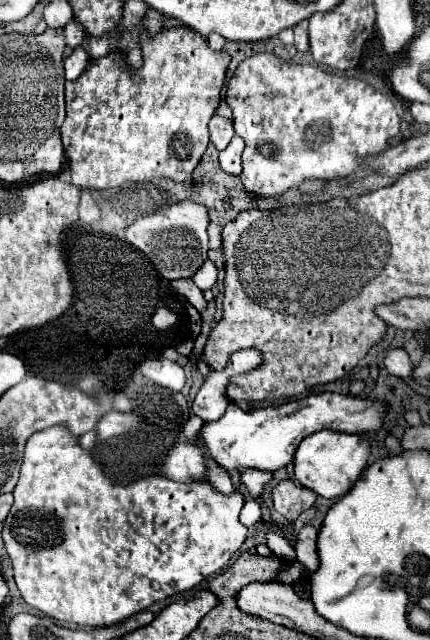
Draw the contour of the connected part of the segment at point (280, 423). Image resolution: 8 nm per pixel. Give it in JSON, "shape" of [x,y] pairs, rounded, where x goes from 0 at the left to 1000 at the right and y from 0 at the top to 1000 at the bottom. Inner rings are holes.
{"shape":[[[758,613],[702,622],[693,628],[600,638],[581,644],[567,644],[549,631],[530,631],[521,650],[507,659],[474,663],[470,684],[484,694],[488,713],[526,734],[609,731],[637,738],[665,728],[674,719],[684,719],[684,706],[702,691],[702,684],[758,669],[814,678],[874,672],[888,663],[888,650],[893,650],[893,634],[879,628]]]}

